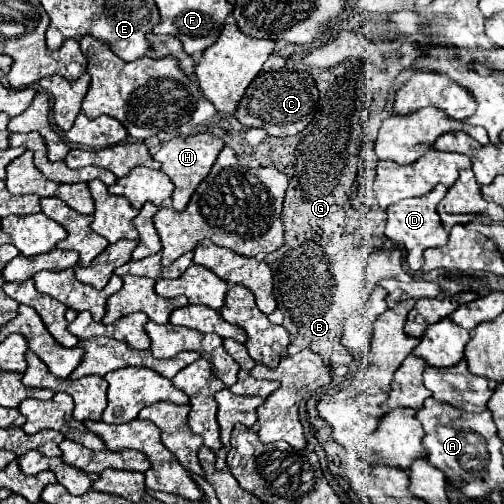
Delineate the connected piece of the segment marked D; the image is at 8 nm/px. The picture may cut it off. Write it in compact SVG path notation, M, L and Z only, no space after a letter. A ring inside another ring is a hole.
M437 184L427 196L407 198L407 200L401 200L399 204L393 204L391 208L387 208L385 236L395 244L405 246L407 264L411 270L419 270L423 266L423 250L447 244L447 232L439 220L439 214L437 214L437 204L445 198L445 194L447 194L447 186Z

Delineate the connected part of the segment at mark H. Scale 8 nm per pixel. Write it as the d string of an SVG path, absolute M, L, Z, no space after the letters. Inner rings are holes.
M201 132L201 134L193 134L193 136L177 136L177 138L165 142L161 146L161 150L153 156L155 160L161 162L161 170L175 184L175 192L171 196L175 210L183 210L187 206L189 196L195 192L199 182L209 174L209 170L213 168L221 150L223 150L221 138L217 138L213 134L207 134L207 132Z

